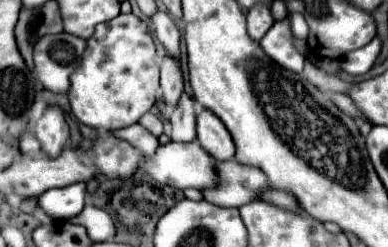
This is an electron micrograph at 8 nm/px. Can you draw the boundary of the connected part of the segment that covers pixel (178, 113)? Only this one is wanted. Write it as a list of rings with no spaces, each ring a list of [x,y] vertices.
[[[185,91],[171,111],[171,127],[173,141],[195,141],[195,99]]]

